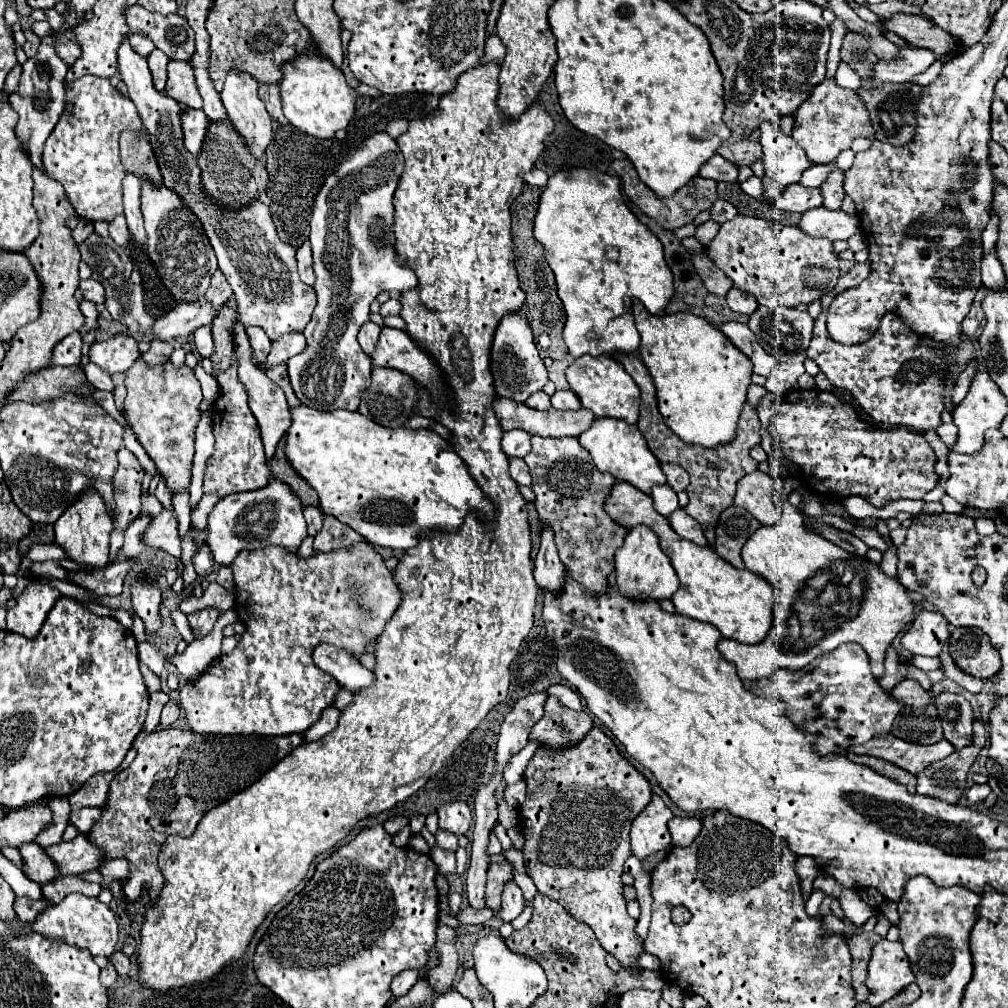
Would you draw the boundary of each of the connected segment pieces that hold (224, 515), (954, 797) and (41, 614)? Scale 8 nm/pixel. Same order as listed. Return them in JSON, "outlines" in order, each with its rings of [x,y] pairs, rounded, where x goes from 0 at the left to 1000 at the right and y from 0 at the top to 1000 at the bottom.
{"outlines":[[[[268,477],[264,485],[252,489],[234,489],[214,499],[214,505],[206,511],[206,543],[216,561],[228,563],[238,547],[258,545],[266,541],[278,541],[286,549],[294,549],[300,535],[304,533],[304,517],[300,501],[288,493],[288,485],[278,477]]],[[[960,739],[958,743],[950,743],[935,755],[923,757],[911,769],[909,785],[913,789],[935,793],[938,797],[950,797],[958,781],[960,765],[968,755],[970,747],[972,747],[970,741]]],[[[34,572],[24,588],[16,594],[16,602],[8,604],[6,624],[24,630],[26,634],[36,634],[48,606],[54,602],[58,592],[60,588],[56,584]]]]}

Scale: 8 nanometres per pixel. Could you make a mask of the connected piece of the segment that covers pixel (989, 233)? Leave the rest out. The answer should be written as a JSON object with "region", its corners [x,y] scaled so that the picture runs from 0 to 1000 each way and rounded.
{"region":[[[984,213],[981,221],[974,232],[975,249],[984,249],[990,238],[991,217],[988,213]]]}

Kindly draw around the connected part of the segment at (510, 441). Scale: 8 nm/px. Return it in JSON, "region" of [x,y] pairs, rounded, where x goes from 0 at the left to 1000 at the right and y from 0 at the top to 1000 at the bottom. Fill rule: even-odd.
{"region":[[[502,428],[498,436],[498,447],[504,453],[522,453],[526,449],[526,432],[520,428]]]}

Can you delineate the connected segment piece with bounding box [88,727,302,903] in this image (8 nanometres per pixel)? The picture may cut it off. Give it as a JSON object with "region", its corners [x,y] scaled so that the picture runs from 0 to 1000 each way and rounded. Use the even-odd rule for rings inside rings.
{"region":[[[161,723],[161,725],[139,725],[133,733],[137,745],[131,759],[119,765],[107,785],[107,795],[101,801],[101,811],[91,818],[87,832],[103,844],[105,852],[127,852],[129,868],[121,876],[121,886],[127,894],[137,894],[141,888],[153,896],[159,888],[163,870],[157,862],[157,846],[165,828],[188,830],[196,814],[212,801],[226,795],[230,789],[242,785],[254,777],[266,763],[276,755],[288,749],[296,739],[300,739],[300,729],[282,729],[282,731],[260,731],[260,729],[200,729],[187,723]]]}

